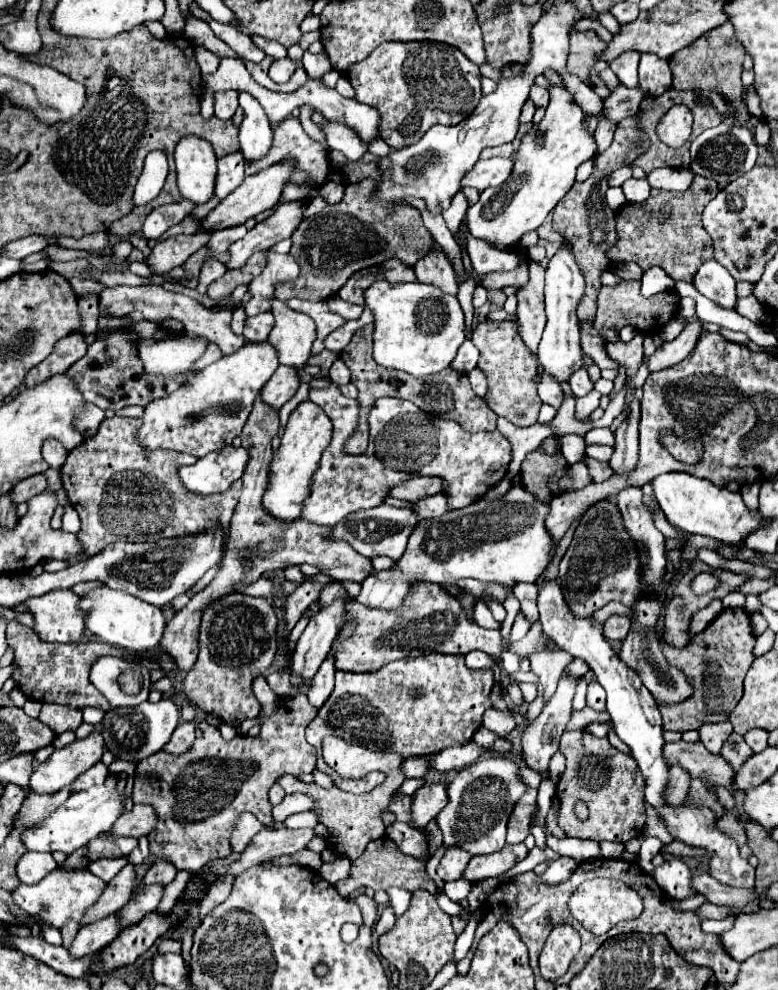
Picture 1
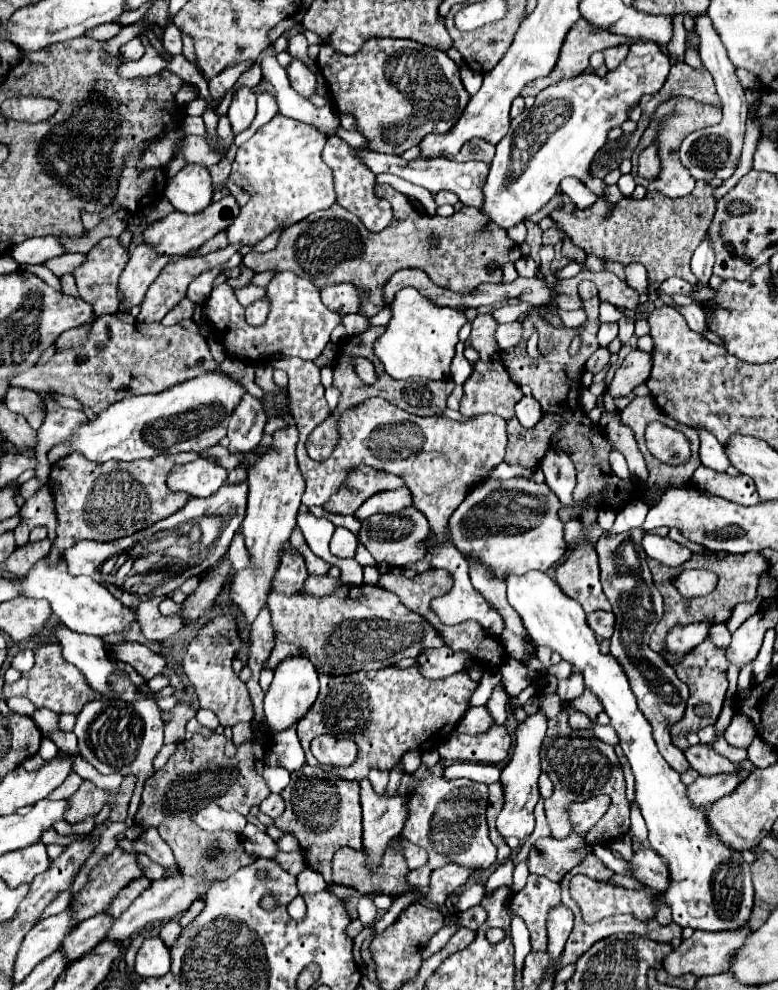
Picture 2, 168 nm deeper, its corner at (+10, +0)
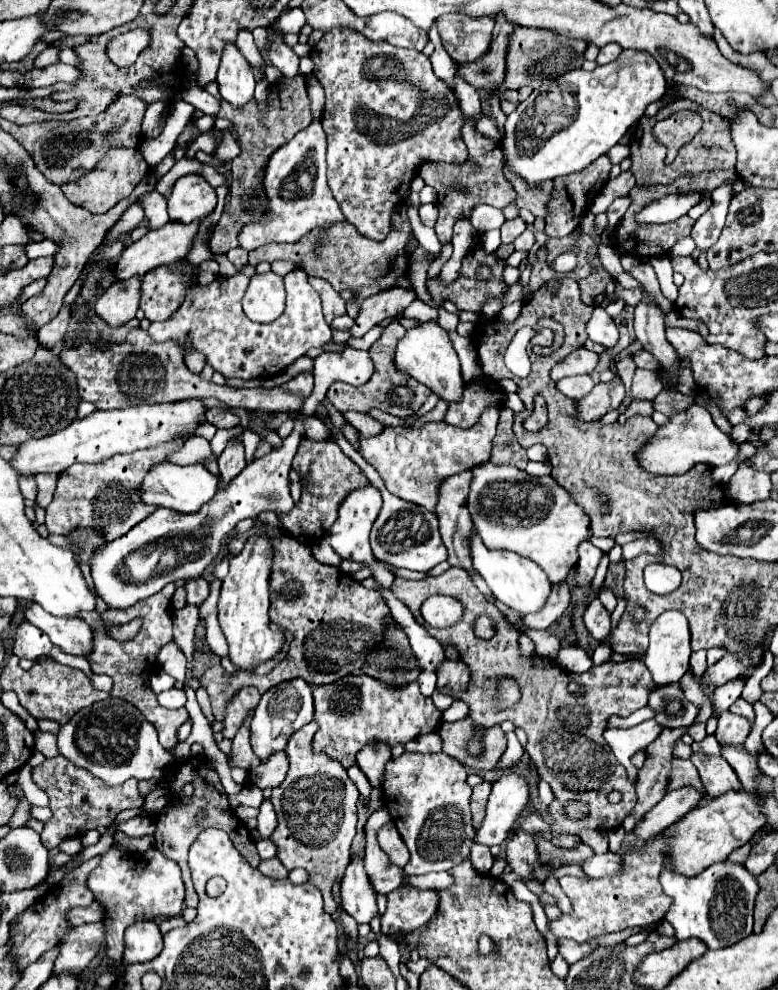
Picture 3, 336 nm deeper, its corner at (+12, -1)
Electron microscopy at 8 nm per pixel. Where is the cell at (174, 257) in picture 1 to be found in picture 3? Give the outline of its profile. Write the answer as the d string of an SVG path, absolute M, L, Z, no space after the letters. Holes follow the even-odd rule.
M129 278L129 282L111 284L97 300L95 312L113 326L121 326L135 318L139 308L141 278Z

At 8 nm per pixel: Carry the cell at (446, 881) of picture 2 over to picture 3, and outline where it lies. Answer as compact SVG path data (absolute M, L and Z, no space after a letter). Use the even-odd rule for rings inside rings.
M401 886L387 896L387 912L381 914L383 934L413 932L435 916L439 904L437 890L419 890L415 886Z

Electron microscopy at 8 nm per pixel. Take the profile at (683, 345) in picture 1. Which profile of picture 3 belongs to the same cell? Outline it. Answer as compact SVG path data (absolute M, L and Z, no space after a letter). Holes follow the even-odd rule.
M615 378L613 382L599 382L587 396L579 400L579 418L581 420L597 420L605 416L609 410L615 410L621 406L625 398L625 388L621 378Z

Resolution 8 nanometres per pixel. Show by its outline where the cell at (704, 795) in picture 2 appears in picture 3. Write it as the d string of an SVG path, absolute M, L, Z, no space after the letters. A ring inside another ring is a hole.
M683 786L677 790L671 790L665 794L665 798L637 824L635 834L641 840L649 840L667 826L679 822L687 812L691 812L695 806L699 806L705 800L705 794L693 786Z

